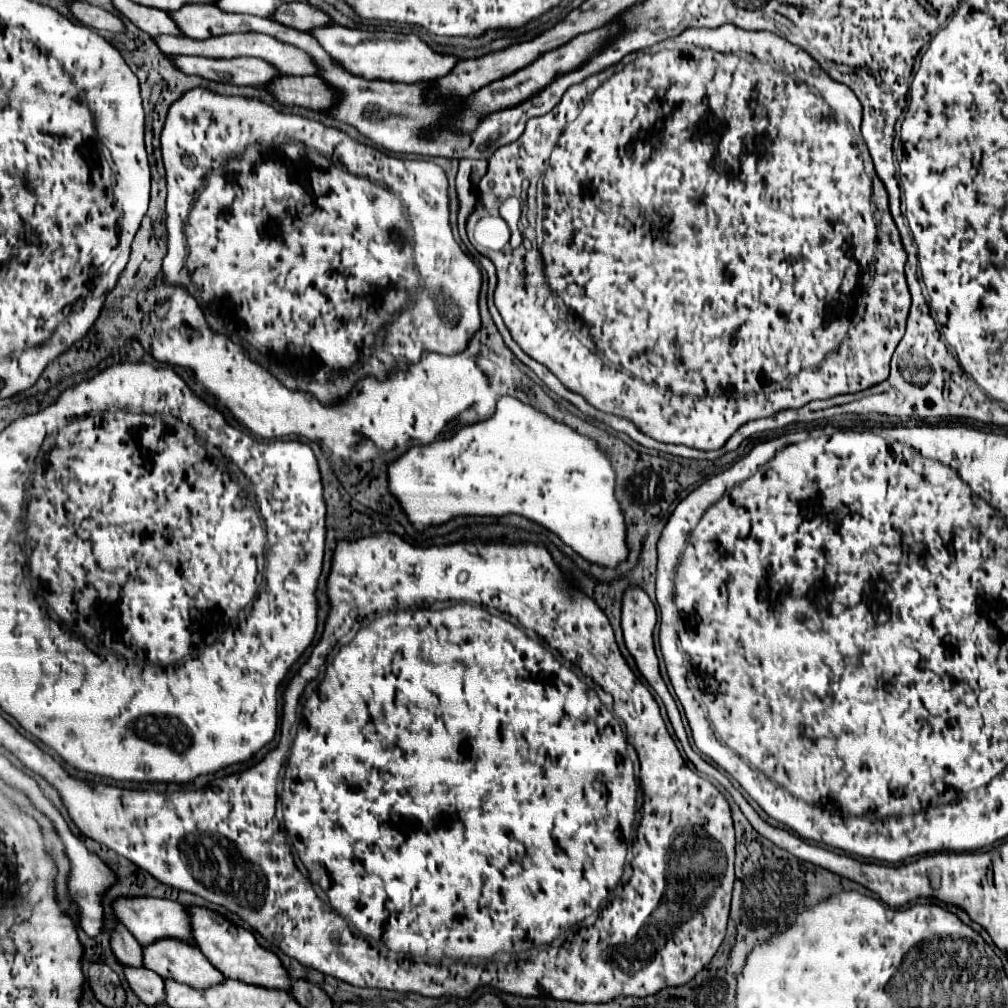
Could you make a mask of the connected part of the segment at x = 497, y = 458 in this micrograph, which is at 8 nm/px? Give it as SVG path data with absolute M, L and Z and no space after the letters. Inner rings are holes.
M502 397L496 405L496 413L488 421L464 427L446 441L410 447L400 459L390 463L388 479L390 493L400 501L416 529L444 523L458 515L520 513L542 523L592 563L616 567L628 555L624 515L614 495L614 469L610 467L608 455L598 451L596 441L514 397ZM500 423L506 423L506 429L500 429Z

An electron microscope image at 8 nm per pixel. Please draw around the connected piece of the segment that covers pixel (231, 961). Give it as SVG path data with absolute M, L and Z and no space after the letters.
M190 907L190 919L192 919L192 933L194 933L194 941L196 947L210 959L210 963L222 971L224 977L228 979L238 979L250 985L260 985L260 987L270 987L270 989L284 989L286 993L290 993L292 989L292 981L288 977L288 971L282 967L280 959L258 945L258 941L254 939L254 935L242 927L232 925L228 919L224 919L222 915L202 909L202 907Z

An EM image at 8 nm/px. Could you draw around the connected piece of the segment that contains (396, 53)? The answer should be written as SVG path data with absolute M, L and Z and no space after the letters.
M330 25L330 27L312 29L312 35L338 63L342 63L354 75L362 75L366 79L384 79L384 81L392 79L404 83L438 79L442 75L448 75L454 69L454 65L460 61L456 55L436 53L426 41L422 41L414 33L364 31L364 29L350 29L342 25Z

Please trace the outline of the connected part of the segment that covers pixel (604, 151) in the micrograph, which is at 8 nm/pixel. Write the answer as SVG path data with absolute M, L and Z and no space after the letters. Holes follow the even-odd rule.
M722 25L718 29L686 29L676 39L666 39L654 47L634 51L614 69L606 69L568 87L562 101L548 115L530 119L520 139L494 151L488 173L480 181L482 189L492 183L500 197L506 199L522 197L522 191L526 189L528 209L534 209L536 183L550 157L544 171L542 259L534 261L534 267L538 269L528 273L530 263L526 265L524 261L524 247L506 247L502 251L480 247L474 241L474 225L482 215L472 213L468 219L470 243L496 265L498 287L494 303L512 339L526 355L548 367L570 391L582 395L598 411L630 419L644 435L650 435L656 441L686 445L700 451L720 449L738 427L752 419L770 417L790 407L802 407L814 399L830 399L838 393L858 393L884 381L890 371L892 353L906 329L910 293L904 277L906 253L898 229L894 223L878 223L874 219L870 190L873 190L876 211L889 213L888 195L883 183L877 177L872 183L864 171L860 153L862 112L858 97L846 85L830 79L804 49L770 31L744 31L734 25ZM558 311L568 325L560 323Z

